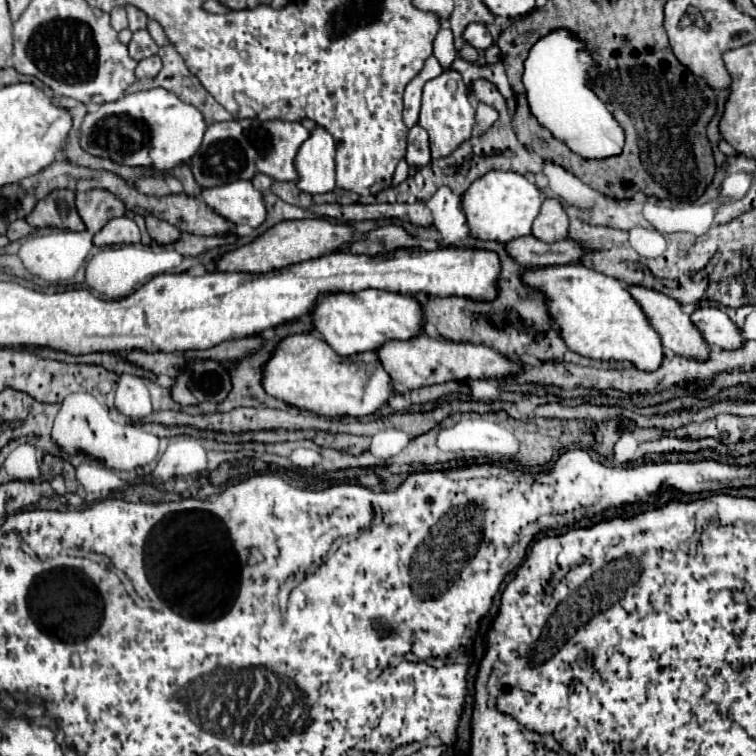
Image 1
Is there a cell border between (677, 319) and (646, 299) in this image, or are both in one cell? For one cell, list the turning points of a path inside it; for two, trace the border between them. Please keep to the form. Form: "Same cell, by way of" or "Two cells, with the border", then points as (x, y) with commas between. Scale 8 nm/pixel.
Same cell, by way of (663, 306)

